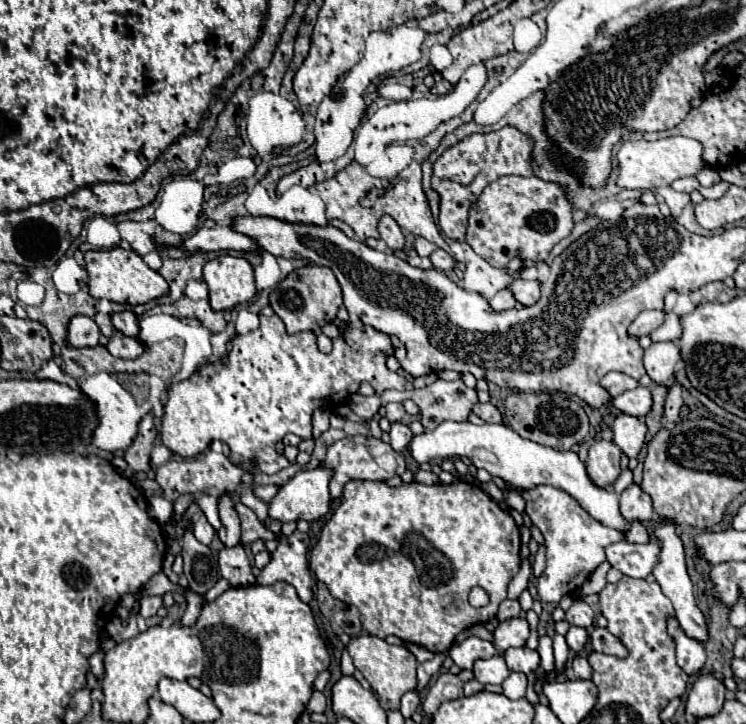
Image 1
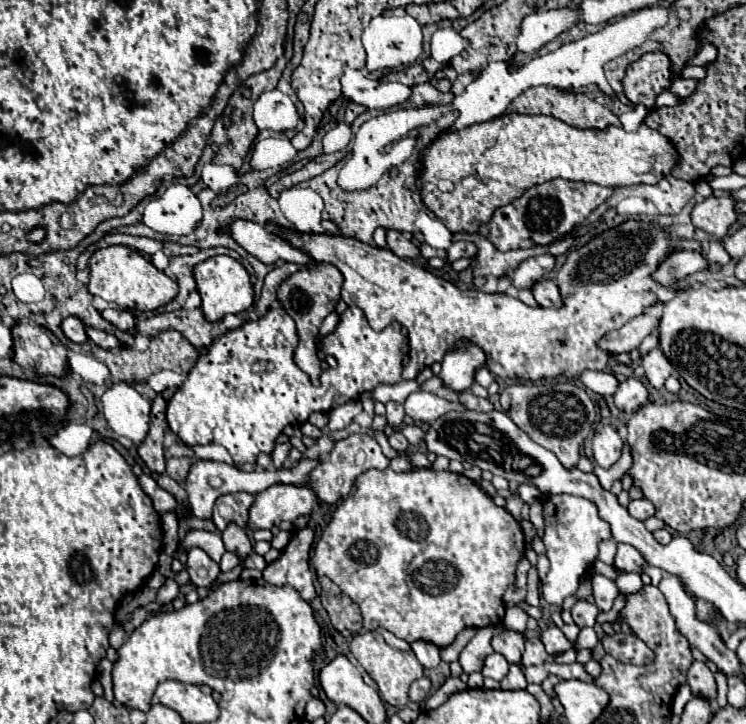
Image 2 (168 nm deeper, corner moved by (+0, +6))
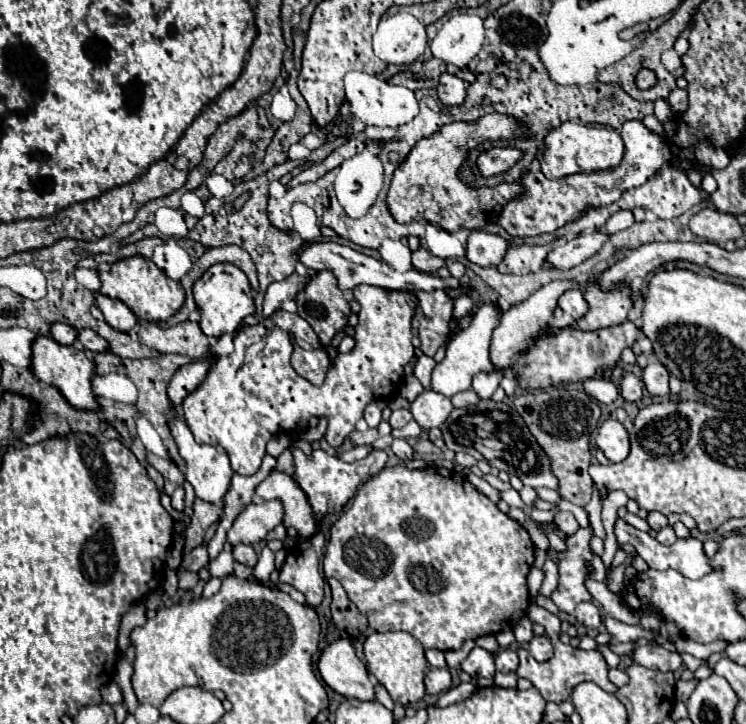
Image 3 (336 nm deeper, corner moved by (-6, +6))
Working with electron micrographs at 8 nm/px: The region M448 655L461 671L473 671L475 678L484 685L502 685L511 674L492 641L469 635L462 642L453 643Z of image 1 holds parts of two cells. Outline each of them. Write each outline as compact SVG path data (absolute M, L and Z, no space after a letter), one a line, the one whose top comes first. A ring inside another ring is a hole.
M469 635L462 642L453 643L448 655L459 666L461 671L473 671L475 662L492 658L496 653L492 641L481 640L481 638Z
M496 653L492 658L475 662L473 673L475 678L484 685L502 685L502 682L510 676L511 671L505 659Z

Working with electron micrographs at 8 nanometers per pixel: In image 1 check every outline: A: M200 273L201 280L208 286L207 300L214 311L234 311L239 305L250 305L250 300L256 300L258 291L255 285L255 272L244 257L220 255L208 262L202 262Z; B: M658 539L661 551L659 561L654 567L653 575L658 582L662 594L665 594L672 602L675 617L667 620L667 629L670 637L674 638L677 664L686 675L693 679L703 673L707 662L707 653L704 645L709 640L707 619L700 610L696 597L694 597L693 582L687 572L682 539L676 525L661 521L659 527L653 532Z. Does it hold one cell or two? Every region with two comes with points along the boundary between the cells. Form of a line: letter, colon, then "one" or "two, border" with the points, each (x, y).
A: one
B: two, border (675, 616), (681, 629), (689, 637), (703, 645)

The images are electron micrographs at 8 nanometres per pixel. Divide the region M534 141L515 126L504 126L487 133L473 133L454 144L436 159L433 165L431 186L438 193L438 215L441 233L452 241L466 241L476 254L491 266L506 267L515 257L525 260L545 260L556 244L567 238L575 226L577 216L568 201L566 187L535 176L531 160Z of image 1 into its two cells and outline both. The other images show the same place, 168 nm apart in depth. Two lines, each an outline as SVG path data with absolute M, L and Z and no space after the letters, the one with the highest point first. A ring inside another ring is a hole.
M504 126L492 132L473 133L447 148L434 162L431 177L431 186L440 198L437 225L441 233L452 241L465 241L470 207L491 182L506 175L535 175L535 165L531 160L533 147L534 141L528 134L515 126Z
M506 175L491 182L470 207L465 241L491 266L506 267L517 256L546 261L552 248L571 233L576 218L563 184L535 175Z

